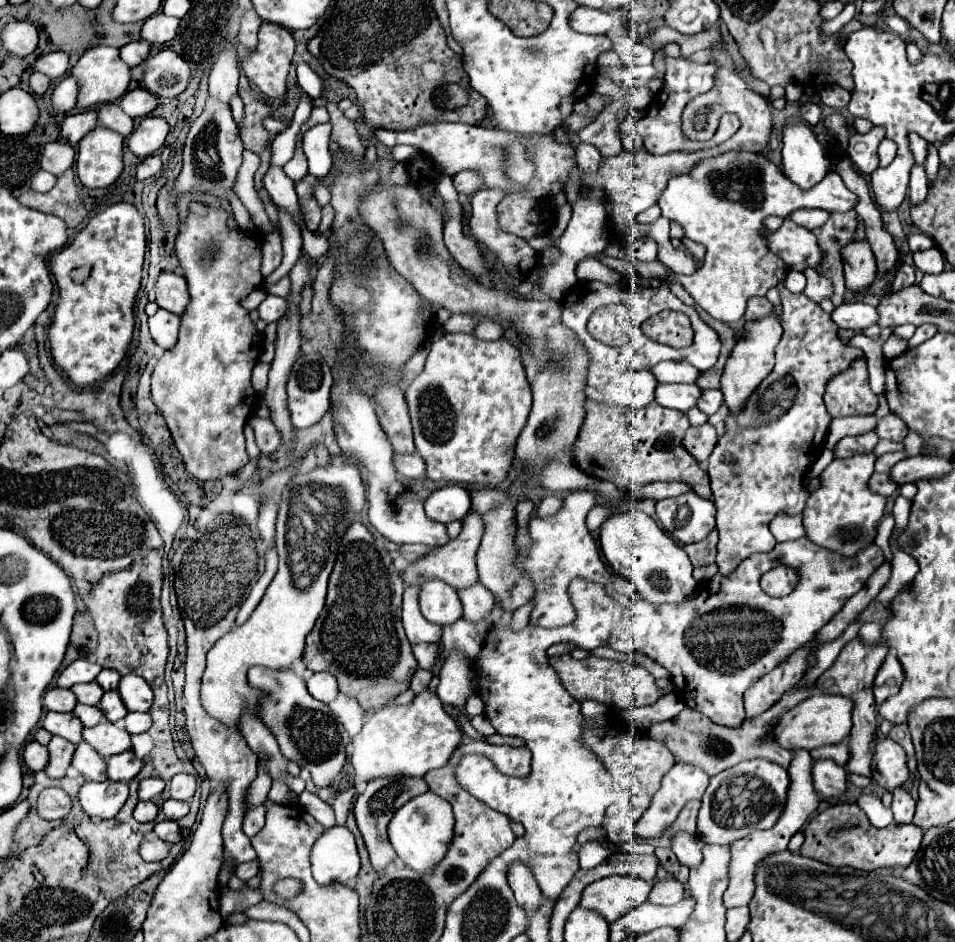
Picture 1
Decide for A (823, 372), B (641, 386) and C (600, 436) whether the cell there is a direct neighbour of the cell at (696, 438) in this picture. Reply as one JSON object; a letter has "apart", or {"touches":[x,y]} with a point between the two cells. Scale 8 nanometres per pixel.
{"A":{"touches":[711,451]},"B":"apart","C":{"touches":[689,452]}}

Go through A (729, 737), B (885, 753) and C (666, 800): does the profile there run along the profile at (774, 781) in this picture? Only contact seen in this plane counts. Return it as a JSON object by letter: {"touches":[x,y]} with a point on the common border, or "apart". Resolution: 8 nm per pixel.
{"A":{"touches":[749,759]},"B":"apart","C":{"touches":[705,788]}}

